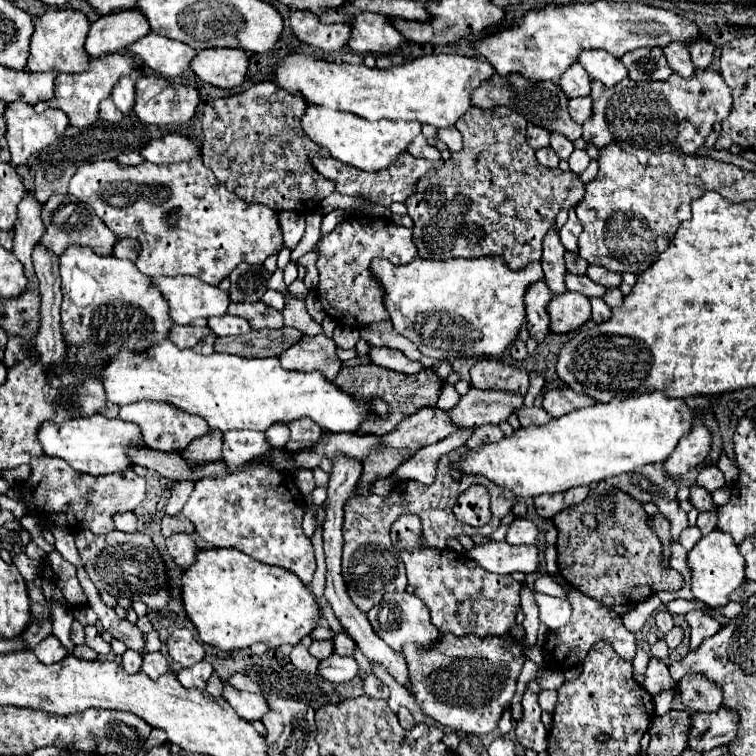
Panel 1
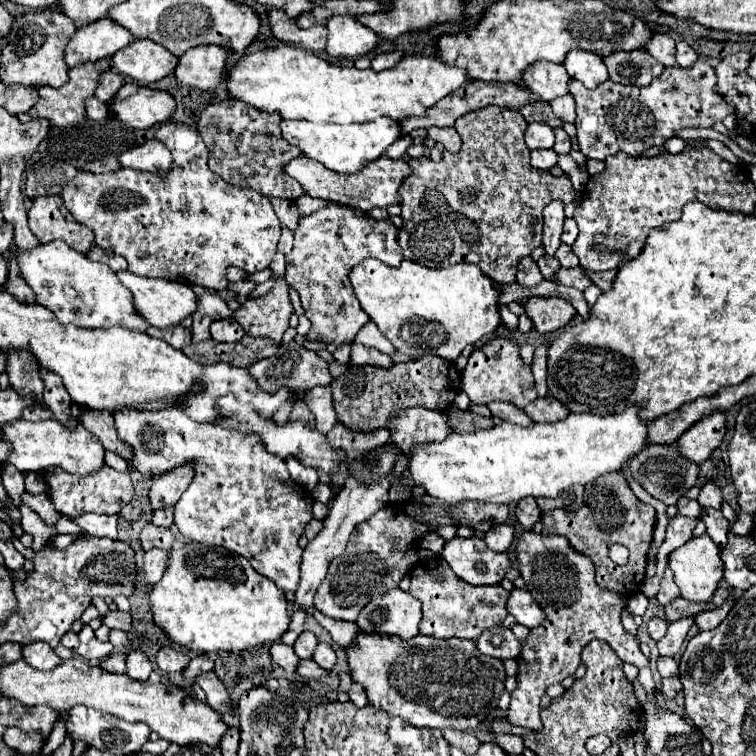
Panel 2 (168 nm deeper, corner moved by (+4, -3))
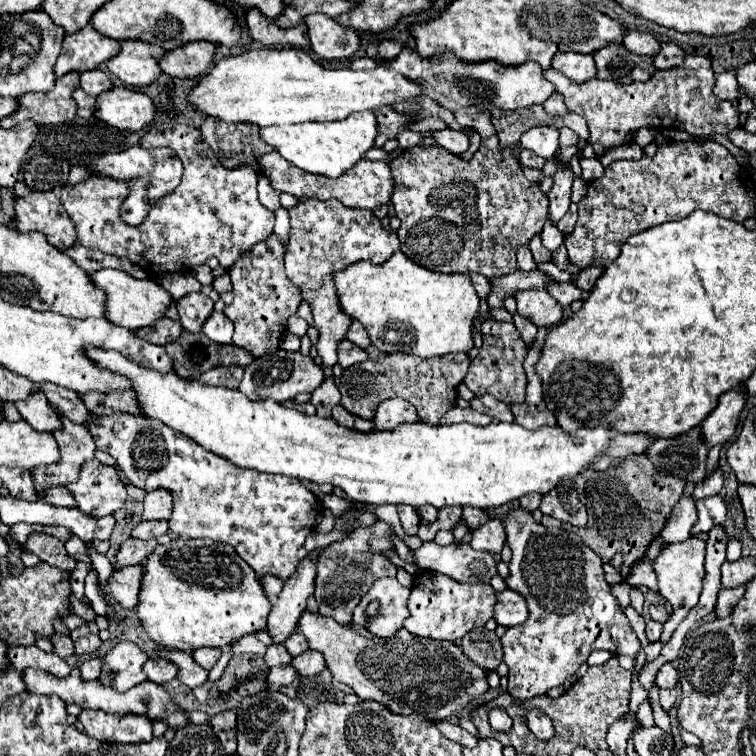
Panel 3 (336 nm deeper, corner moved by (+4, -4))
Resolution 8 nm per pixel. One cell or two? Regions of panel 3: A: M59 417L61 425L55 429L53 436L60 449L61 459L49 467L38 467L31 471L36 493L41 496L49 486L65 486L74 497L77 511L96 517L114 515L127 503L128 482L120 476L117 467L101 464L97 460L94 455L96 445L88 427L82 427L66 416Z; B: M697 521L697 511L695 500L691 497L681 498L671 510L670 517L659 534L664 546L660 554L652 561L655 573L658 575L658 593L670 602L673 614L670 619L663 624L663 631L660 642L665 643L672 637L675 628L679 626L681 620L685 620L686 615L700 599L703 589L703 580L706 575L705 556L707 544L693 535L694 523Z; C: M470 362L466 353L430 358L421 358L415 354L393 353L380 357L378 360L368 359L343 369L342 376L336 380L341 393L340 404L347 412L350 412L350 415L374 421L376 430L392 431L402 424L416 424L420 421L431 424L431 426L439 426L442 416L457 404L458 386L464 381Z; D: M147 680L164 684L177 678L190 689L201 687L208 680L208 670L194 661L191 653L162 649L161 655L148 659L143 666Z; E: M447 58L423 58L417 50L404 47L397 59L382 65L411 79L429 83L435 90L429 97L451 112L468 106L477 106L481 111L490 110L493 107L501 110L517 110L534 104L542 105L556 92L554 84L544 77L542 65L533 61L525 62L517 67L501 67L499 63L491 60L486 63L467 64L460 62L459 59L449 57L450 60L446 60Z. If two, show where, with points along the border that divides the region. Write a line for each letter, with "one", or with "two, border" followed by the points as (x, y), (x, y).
A: two, border (95, 457), (88, 459), (79, 468), (77, 477), (64, 485)
B: two, border (692, 535), (682, 541), (664, 545)
C: two, border (373, 420), (377, 407), (385, 399), (397, 396), (413, 405), (420, 420)
D: two, border (160, 656), (169, 659), (176, 665), (177, 677)
E: one

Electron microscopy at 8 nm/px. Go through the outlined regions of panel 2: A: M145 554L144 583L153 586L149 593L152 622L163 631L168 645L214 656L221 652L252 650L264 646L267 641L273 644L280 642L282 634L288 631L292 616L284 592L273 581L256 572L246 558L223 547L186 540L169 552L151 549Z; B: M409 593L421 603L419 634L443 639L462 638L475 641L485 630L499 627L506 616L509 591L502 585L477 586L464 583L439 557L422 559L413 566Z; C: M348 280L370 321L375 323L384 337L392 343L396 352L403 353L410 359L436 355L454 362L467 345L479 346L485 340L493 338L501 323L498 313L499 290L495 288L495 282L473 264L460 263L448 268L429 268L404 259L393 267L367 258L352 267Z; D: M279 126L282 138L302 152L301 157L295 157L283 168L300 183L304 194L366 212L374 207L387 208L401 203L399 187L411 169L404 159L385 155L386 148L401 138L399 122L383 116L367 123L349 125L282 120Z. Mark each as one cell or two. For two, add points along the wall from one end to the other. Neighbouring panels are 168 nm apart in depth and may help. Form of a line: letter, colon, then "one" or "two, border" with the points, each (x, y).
A: two, border (169, 552), (161, 577), (152, 585)
B: one
C: one
D: two, border (384, 154), (374, 161), (363, 165), (353, 173), (336, 172), (317, 160), (302, 156)

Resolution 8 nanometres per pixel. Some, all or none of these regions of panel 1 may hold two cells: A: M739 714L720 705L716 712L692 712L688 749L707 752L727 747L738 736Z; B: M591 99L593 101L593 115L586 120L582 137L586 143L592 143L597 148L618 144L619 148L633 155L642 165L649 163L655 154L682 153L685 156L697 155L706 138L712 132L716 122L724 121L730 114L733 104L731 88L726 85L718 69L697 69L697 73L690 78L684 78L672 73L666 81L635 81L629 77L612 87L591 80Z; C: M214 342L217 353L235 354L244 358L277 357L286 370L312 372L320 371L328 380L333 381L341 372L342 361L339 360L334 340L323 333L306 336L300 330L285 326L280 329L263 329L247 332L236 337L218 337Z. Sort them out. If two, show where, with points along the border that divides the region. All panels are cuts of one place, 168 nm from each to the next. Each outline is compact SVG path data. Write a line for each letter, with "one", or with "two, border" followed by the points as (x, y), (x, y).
A: one
B: one
C: two, border (305, 335), (290, 345), (276, 356)

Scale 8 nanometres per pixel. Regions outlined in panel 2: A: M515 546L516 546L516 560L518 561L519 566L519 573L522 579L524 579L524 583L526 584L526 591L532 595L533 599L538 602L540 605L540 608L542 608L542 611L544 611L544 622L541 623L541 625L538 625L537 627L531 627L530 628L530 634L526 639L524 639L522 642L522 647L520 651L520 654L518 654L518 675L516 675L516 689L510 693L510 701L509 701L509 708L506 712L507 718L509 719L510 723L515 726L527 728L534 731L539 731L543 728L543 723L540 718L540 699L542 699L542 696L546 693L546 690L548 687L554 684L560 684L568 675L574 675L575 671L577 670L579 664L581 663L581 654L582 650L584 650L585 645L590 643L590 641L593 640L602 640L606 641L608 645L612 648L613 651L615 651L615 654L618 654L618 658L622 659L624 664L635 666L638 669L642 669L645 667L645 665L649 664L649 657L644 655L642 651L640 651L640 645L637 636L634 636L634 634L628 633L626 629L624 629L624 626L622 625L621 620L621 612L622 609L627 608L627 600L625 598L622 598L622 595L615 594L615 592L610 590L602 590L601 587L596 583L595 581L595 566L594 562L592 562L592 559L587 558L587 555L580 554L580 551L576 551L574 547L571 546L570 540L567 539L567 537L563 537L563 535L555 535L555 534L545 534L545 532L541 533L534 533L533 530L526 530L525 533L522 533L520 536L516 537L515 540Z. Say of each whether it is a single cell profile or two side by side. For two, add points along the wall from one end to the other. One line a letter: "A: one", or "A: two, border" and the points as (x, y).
A: one

